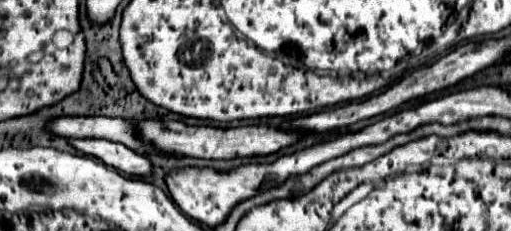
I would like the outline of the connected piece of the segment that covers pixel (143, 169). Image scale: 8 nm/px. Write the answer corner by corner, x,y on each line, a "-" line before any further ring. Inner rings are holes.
68,138
68,144
76,148
82,154
96,156
104,164
118,168
126,174
136,174
136,176
146,176
150,174
152,164
148,162
146,156
118,144
118,142
106,142
102,138

